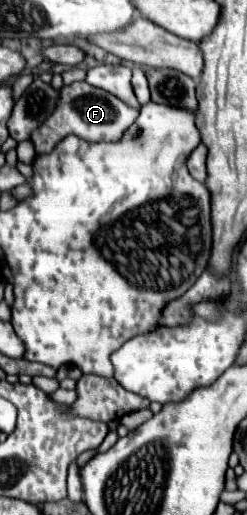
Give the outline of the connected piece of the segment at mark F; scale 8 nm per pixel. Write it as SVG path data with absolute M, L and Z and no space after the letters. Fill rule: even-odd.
M73 82L61 88L61 100L57 104L57 110L43 122L43 126L33 130L31 140L39 154L51 152L53 146L69 134L75 134L89 142L101 142L101 140L109 142L113 138L117 140L137 120L137 114L139 114L137 108L127 106L125 102L117 100L117 96L101 88L89 86L87 82Z

